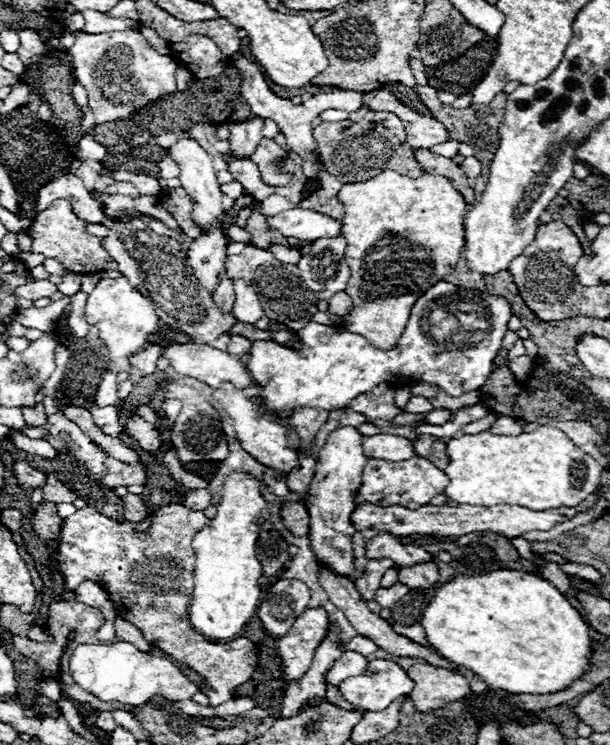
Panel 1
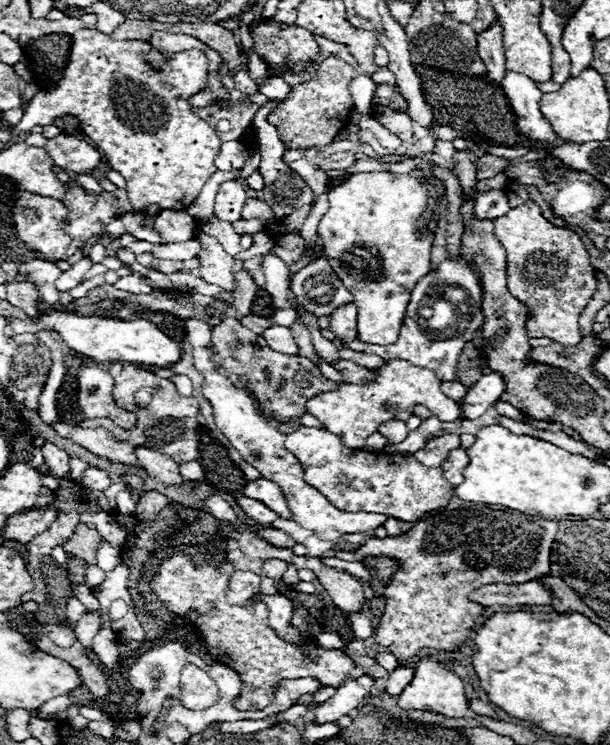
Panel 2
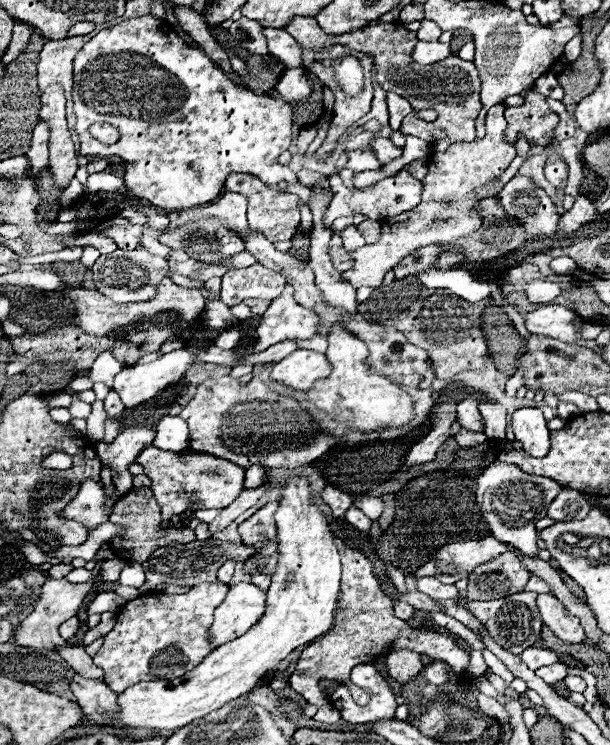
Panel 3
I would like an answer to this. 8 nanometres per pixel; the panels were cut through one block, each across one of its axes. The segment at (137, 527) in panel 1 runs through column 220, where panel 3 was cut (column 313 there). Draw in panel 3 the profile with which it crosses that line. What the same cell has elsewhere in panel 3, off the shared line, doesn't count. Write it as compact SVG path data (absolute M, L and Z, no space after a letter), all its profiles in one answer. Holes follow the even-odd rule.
M334 538L336 546L340 548L340 556L342 556L342 586L340 586L340 600L338 600L338 608L334 614L334 626L330 632L326 632L324 636L320 636L316 642L312 642L310 646L306 646L302 650L300 660L296 662L296 670L290 676L290 686L302 694L310 704L314 706L324 706L324 696L318 690L318 682L322 678L326 680L338 680L344 686L350 688L354 702L360 706L366 706L370 696L366 696L366 692L358 686L352 684L350 680L350 670L356 664L364 664L364 662L374 662L380 654L388 654L386 650L392 646L392 650L416 650L418 654L430 656L432 660L444 660L446 664L450 664L458 674L464 672L468 668L470 656L460 650L460 646L438 634L438 632L430 632L430 630L418 630L418 628L410 628L404 620L396 618L392 614L392 600L380 592L378 588L378 578L374 576L372 570L372 562L358 550L346 546L340 538Z

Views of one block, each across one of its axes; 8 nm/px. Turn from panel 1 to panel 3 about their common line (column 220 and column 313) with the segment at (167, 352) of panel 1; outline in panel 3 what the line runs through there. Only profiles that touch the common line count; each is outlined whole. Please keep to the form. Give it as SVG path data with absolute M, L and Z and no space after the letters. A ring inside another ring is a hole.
M296 350L272 368L270 380L280 382L298 392L306 392L316 380L326 378L328 374L330 362L324 354L318 354L314 350Z

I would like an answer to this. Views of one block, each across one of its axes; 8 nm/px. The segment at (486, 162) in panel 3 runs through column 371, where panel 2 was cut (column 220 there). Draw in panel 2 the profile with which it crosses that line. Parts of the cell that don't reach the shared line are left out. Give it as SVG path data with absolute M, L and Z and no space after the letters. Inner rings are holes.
M198 234L196 238L204 244L204 252L200 252L198 256L202 262L202 266L198 268L200 278L224 290L230 290L230 292L236 290L236 280L232 274L234 258L222 248L222 244L216 238L206 236L206 234Z

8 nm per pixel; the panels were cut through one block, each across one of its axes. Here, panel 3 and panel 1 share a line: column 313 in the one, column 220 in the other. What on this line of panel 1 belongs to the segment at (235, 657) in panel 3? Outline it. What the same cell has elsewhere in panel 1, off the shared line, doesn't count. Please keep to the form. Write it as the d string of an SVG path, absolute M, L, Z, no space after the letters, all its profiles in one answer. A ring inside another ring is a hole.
M232 472L224 478L216 510L218 512L210 524L196 532L192 540L196 572L188 620L206 638L232 640L240 636L262 598L258 586L262 566L256 560L256 540L264 522L270 518L270 508L260 492L260 480L256 476L248 472Z

